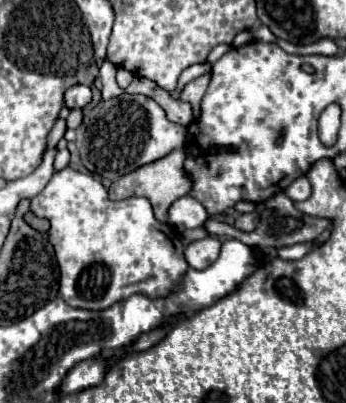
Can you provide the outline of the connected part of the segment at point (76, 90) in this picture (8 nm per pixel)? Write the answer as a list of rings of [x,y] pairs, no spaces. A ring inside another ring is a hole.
[[[75,85],[65,91],[65,107],[67,109],[83,109],[91,103],[91,89],[85,85]]]

